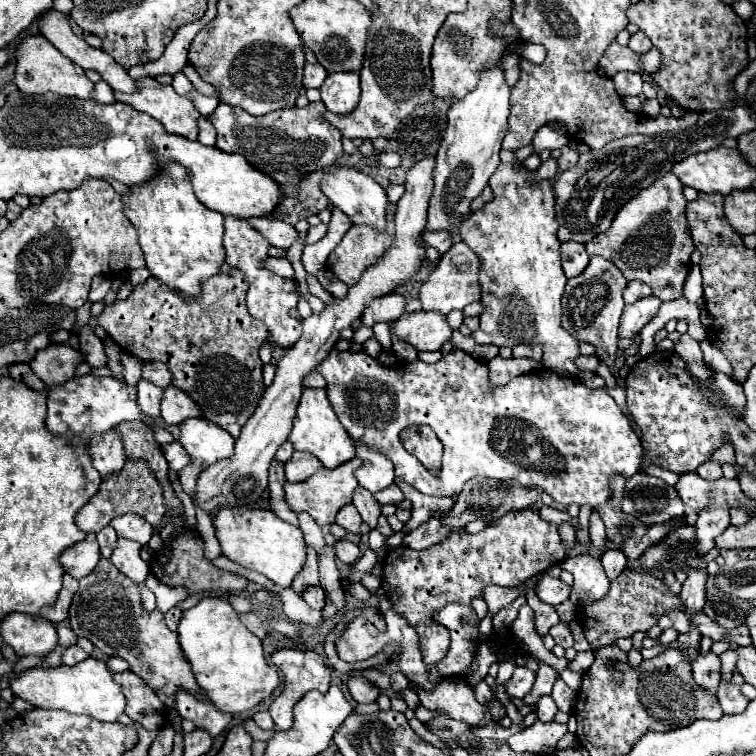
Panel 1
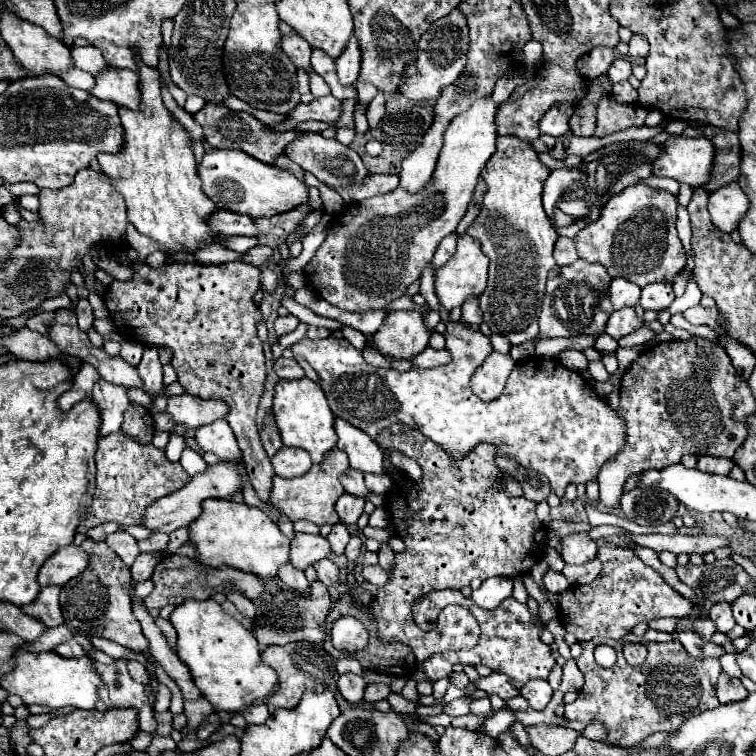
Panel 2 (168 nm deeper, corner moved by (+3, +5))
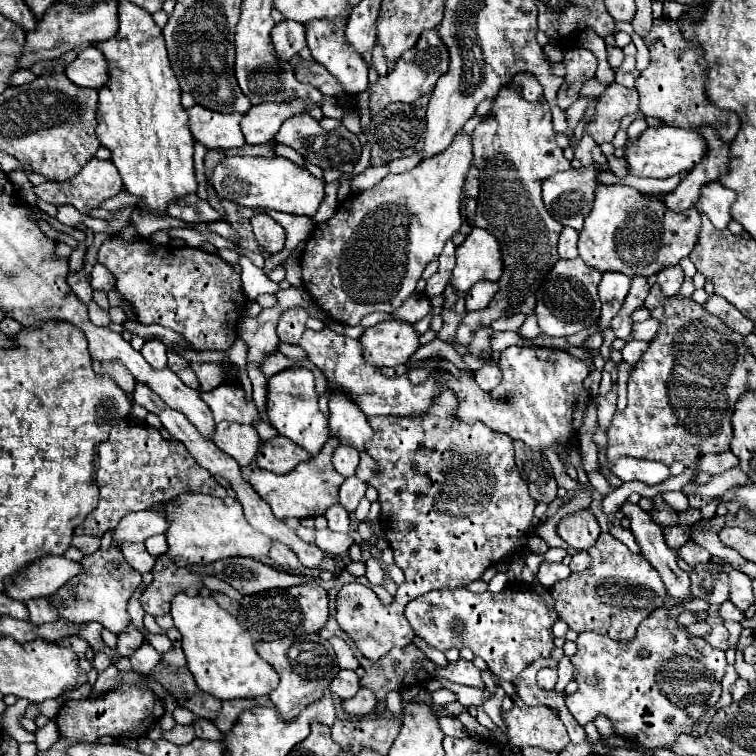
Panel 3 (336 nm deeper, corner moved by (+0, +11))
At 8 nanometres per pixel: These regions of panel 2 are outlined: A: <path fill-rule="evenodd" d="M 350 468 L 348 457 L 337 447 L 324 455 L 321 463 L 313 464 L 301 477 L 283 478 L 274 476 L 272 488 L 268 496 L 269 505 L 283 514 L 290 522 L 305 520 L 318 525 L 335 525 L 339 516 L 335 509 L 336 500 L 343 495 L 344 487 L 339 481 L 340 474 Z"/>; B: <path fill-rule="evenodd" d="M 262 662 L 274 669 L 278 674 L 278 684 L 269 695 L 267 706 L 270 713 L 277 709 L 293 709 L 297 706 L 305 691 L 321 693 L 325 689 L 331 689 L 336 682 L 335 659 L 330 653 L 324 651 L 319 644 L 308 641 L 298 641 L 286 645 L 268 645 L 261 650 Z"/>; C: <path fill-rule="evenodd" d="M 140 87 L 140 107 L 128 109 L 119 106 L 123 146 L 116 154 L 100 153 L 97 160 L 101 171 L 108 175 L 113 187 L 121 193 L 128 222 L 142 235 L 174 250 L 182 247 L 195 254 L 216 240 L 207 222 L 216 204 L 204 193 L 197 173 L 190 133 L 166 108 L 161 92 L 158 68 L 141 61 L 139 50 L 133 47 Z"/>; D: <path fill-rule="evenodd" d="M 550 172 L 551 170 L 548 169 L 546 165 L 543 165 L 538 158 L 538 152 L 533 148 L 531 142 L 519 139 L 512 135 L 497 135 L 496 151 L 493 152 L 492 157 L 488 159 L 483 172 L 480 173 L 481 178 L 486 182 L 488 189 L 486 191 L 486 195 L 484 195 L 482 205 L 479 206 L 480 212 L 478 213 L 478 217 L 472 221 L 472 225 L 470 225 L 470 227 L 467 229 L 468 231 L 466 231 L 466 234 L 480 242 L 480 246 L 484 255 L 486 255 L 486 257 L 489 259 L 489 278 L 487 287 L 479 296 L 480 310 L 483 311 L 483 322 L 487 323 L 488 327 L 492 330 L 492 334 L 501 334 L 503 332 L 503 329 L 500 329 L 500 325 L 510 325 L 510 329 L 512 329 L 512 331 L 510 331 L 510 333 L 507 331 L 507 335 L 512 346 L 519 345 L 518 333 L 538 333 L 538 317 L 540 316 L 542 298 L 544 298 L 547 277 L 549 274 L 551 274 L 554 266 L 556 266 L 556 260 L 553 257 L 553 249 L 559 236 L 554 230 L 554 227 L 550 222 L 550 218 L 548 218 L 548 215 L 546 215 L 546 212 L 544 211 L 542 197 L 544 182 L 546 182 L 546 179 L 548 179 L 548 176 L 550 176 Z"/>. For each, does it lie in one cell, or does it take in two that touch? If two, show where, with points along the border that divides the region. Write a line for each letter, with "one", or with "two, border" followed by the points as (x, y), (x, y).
A: one
B: one
C: one
D: one

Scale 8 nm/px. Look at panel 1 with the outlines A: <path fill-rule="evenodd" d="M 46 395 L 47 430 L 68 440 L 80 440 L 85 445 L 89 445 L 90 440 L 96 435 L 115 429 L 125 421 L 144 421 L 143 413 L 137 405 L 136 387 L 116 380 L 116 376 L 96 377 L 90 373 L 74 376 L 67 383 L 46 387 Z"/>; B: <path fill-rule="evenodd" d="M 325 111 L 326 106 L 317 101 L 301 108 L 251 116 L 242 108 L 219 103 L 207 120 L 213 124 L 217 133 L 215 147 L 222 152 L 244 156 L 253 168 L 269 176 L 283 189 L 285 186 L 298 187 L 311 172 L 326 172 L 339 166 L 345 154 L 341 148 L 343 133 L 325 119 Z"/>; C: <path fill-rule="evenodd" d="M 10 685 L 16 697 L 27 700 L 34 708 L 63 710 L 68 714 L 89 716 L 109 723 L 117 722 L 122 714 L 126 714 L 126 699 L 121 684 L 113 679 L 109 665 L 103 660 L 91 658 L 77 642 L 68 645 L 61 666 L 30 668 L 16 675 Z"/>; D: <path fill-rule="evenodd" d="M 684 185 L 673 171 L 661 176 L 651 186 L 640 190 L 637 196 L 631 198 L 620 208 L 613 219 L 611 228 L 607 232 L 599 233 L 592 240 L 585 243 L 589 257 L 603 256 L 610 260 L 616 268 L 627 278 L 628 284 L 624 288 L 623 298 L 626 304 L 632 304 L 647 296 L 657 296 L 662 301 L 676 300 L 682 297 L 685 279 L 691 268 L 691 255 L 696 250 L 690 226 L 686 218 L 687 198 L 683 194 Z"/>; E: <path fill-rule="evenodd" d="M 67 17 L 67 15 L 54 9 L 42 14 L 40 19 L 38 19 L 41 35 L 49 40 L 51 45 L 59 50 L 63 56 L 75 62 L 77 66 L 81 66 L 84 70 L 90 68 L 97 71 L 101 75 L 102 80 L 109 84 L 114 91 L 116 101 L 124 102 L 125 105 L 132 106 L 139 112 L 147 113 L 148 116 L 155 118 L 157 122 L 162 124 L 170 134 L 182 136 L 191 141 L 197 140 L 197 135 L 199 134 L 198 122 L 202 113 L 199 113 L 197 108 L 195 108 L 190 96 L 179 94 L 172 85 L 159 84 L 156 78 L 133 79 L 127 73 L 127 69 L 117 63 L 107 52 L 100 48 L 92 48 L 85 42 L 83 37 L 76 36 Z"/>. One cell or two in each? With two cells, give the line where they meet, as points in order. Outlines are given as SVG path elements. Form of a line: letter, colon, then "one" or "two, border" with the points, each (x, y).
A: one
B: one
C: two, border (90, 657), (72, 665), (62, 663)
D: two, border (628, 281), (634, 279), (642, 281), (650, 288), (652, 294)
E: two, border (136, 80), (134, 92), (114, 92)

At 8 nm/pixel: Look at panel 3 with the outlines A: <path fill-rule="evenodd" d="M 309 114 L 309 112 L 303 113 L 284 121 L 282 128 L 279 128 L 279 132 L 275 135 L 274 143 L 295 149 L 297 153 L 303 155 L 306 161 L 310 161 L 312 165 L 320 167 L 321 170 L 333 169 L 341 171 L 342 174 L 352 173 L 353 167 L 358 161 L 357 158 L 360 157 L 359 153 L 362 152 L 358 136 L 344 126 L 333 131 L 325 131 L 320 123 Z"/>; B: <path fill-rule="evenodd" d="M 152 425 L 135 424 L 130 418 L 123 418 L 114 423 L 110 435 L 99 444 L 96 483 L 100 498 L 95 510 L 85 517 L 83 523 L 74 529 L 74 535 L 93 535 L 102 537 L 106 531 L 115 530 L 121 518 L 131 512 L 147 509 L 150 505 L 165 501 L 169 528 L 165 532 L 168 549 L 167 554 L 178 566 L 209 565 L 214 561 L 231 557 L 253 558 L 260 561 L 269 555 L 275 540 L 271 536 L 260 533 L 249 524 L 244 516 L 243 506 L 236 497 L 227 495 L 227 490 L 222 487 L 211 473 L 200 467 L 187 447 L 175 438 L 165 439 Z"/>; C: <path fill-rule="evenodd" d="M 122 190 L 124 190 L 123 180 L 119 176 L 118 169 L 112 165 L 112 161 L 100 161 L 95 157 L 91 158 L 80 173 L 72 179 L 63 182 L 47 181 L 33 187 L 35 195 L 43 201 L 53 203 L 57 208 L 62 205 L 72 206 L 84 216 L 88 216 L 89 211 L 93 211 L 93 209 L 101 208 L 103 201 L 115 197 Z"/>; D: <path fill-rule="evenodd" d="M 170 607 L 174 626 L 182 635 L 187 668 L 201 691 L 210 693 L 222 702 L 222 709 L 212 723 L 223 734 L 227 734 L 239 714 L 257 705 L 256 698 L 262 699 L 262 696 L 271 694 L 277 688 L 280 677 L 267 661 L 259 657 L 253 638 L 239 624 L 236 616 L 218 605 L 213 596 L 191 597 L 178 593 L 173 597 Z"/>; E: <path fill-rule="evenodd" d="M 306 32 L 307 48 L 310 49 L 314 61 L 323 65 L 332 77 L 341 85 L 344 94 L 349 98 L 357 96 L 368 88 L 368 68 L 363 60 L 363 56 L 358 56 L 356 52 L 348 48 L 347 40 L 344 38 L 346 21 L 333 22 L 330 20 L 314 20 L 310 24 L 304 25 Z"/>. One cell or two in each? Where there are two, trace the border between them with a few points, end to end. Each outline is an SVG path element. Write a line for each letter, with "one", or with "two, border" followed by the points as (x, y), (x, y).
A: one
B: two, border (227, 496), (219, 497), (202, 492), (182, 492), (167, 501)
C: one
D: two, border (255, 698), (233, 698), (221, 701)
E: one

